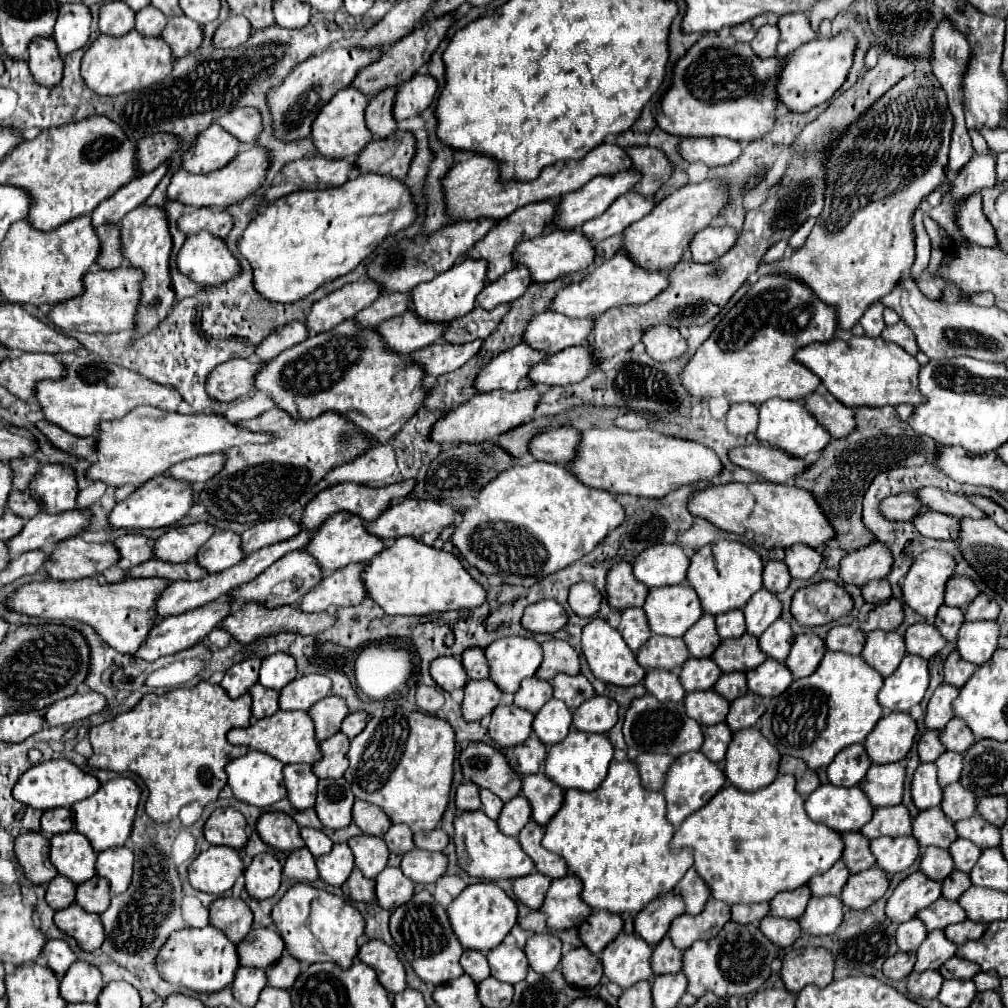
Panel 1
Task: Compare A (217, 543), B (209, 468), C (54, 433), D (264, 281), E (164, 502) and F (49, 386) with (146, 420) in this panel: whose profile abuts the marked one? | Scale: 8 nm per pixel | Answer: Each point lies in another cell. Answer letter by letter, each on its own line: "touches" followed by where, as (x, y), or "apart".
A: apart
B: touches (192, 457)
C: touches (94, 443)
D: apart
E: touches (148, 481)
F: touches (130, 411)

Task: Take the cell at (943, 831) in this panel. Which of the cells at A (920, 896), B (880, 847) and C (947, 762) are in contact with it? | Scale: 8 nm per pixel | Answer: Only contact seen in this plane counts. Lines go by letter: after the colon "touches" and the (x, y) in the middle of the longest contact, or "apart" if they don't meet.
A: apart
B: touches (917, 841)
C: apart

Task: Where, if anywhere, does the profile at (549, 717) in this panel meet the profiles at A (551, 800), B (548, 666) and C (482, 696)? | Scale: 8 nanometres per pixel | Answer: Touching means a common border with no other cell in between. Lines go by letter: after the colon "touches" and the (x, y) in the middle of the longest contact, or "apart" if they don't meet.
A: apart
B: apart
C: apart

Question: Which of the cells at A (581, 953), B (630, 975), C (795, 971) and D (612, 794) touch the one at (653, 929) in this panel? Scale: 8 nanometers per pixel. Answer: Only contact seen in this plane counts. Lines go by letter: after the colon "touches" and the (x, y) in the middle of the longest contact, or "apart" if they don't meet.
A: apart
B: touches (644, 939)
C: apart
D: touches (652, 901)

